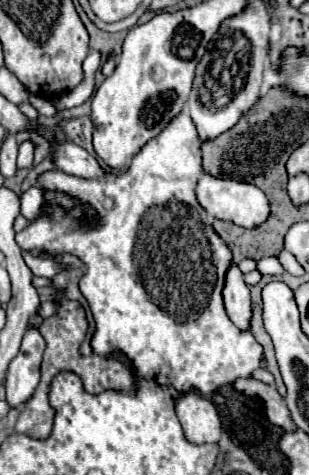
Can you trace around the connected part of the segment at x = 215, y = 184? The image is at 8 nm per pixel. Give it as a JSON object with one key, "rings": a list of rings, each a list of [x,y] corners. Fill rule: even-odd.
{"rings":[[[204,173],[198,181],[196,195],[208,215],[212,215],[214,219],[230,221],[244,229],[254,229],[254,227],[262,225],[270,215],[266,195],[256,185],[250,185],[250,183],[242,183],[242,181],[234,181],[234,179],[218,179],[218,177]]]}

